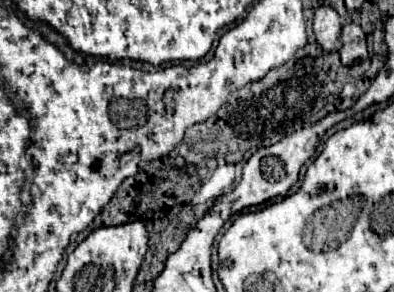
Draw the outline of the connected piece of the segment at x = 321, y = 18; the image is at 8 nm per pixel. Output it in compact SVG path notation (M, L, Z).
M321 5L313 17L313 31L325 51L335 51L341 35L341 19L329 5Z

